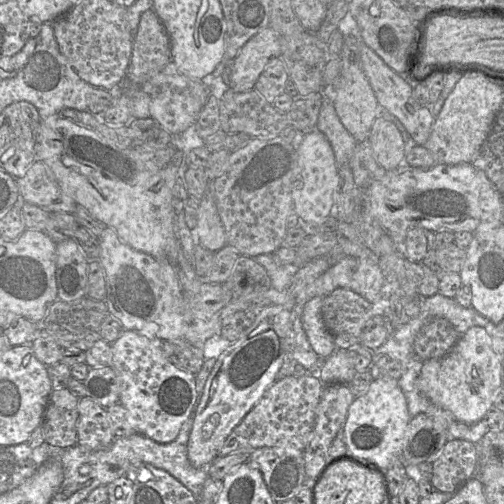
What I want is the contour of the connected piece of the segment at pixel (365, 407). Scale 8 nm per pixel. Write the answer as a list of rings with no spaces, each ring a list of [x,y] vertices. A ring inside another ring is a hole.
[[[387,376],[375,378],[366,393],[356,397],[348,409],[343,426],[347,454],[368,460],[384,470],[404,466],[404,438],[410,418],[398,381]]]

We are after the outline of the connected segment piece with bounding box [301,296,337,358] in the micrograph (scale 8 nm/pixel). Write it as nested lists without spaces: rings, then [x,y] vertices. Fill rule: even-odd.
[[[316,296],[309,299],[303,308],[302,326],[307,339],[315,351],[322,358],[327,358],[337,349],[332,335],[327,330],[322,316],[323,297]]]

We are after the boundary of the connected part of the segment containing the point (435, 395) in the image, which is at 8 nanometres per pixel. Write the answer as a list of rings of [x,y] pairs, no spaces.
[[[469,328],[449,351],[438,359],[423,362],[419,389],[434,404],[450,411],[458,420],[475,423],[493,408],[494,393],[502,386],[503,364],[492,347],[485,328]]]

